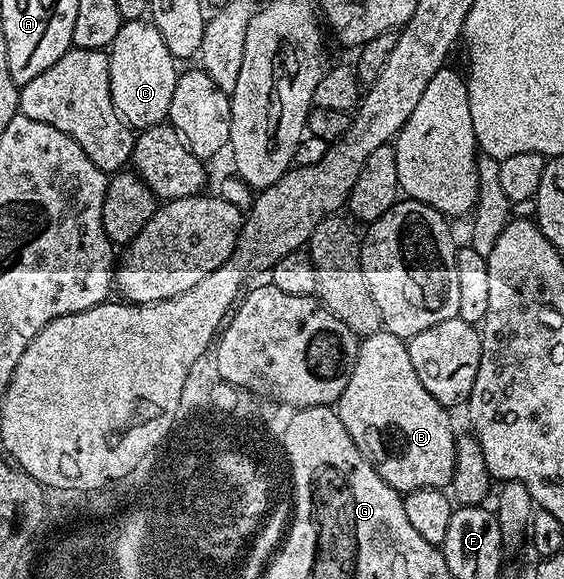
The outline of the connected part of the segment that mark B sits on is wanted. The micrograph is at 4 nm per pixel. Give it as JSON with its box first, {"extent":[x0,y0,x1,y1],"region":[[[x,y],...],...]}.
{"extent":[335,330,457,494],"region":[[[384,330],[364,337],[358,343],[353,372],[335,411],[355,446],[395,491],[404,494],[451,485],[457,442],[452,415],[419,382],[406,341]]]}

